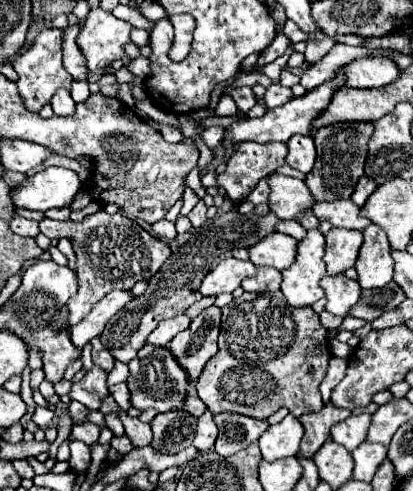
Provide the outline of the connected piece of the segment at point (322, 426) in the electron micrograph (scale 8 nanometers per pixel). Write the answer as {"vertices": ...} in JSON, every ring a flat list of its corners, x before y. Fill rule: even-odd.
{"vertices":[[331,403,325,405,319,413,309,413,309,415,303,415,299,421,303,423,305,427,305,435,303,435,303,441,301,441,301,457,305,459,311,459,319,447,329,439,329,429,335,425,335,423,341,423,343,419,347,419,351,413,345,411,345,409,335,409]]}

